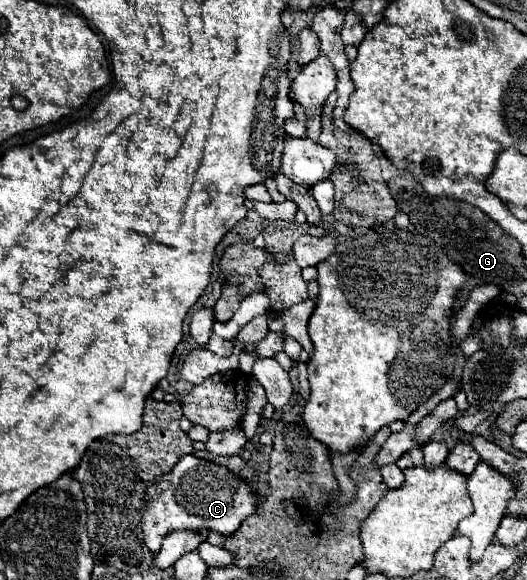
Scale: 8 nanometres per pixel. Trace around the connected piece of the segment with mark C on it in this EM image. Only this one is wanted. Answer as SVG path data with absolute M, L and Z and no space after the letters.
M188 454L176 462L170 474L154 480L148 486L144 508L140 510L144 542L156 554L162 538L172 530L216 530L220 534L232 534L236 528L240 528L242 520L252 514L252 510L256 510L256 498L252 488L242 478L220 464Z

